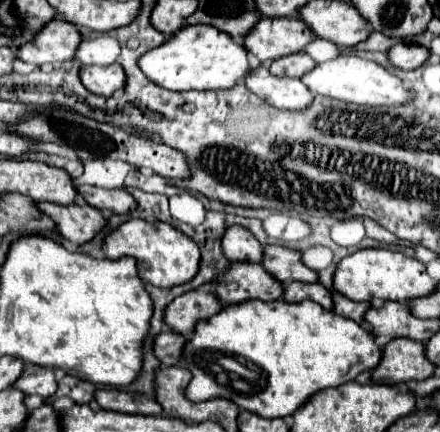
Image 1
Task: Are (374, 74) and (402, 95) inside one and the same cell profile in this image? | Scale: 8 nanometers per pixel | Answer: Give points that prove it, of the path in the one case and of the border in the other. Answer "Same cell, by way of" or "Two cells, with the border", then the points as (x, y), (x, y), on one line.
Same cell, by way of (388, 86)

